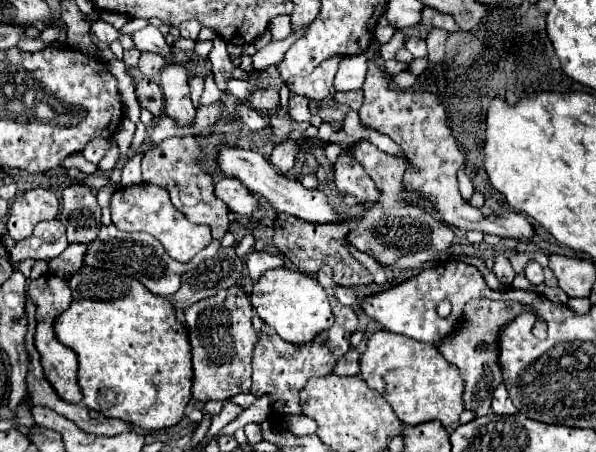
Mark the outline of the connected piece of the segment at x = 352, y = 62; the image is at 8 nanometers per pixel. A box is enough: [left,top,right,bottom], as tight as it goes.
[334,53,368,91]

